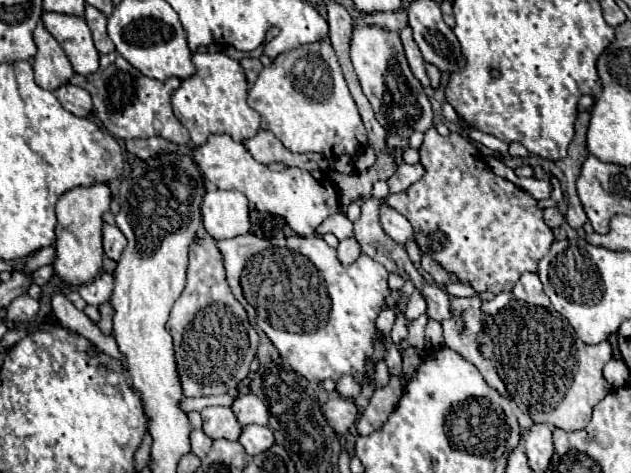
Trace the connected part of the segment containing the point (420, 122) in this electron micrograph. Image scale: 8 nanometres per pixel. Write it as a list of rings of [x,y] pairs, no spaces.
[[[353,27],[351,61],[377,121],[385,127],[389,135],[409,139],[415,133],[415,127],[419,133],[425,133],[433,127],[433,109],[429,97],[425,95],[421,83],[409,71],[399,33],[389,33],[379,27]]]

